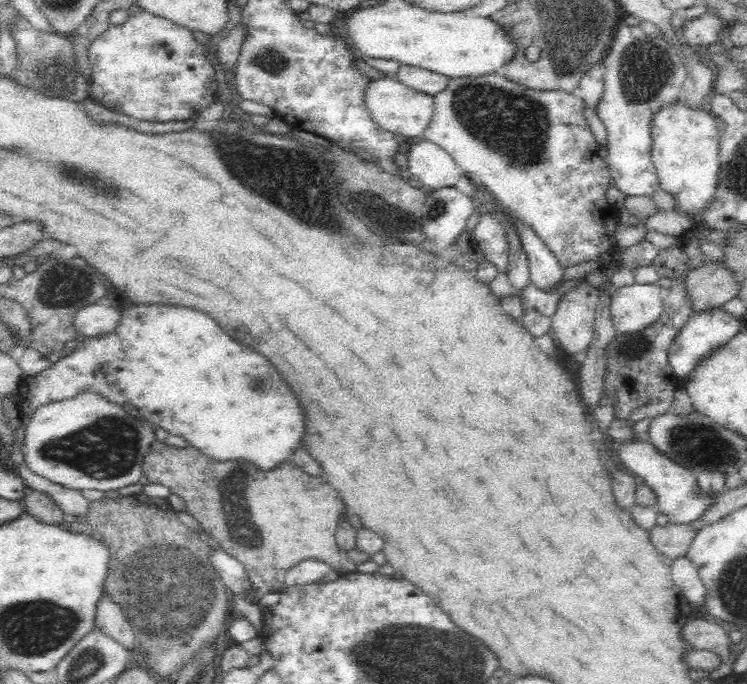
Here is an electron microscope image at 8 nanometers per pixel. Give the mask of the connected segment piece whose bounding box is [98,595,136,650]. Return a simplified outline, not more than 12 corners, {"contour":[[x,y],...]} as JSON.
{"contour":[[108,598],[99,604],[98,627],[124,648],[136,648],[128,619]]}

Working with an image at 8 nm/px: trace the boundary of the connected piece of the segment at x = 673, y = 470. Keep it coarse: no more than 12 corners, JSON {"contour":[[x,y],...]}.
{"contour":[[650,441],[621,446],[628,471],[669,522],[701,521],[730,490],[702,488],[696,470]]}

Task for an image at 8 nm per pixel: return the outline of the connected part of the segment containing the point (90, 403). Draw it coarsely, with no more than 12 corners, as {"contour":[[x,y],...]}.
{"contour":[[85,387],[36,407],[24,463],[78,491],[139,482],[149,420]]}

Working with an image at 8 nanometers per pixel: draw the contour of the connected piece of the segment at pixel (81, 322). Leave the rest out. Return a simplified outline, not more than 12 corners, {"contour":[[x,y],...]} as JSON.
{"contour":[[93,304],[76,313],[87,338],[112,334],[122,322],[115,307]]}

